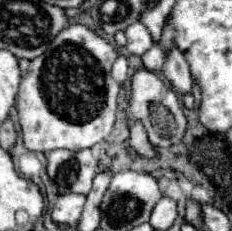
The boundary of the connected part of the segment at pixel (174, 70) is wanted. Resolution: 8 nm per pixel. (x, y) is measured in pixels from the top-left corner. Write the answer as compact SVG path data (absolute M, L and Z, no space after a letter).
M173 49L173 51L165 57L163 75L169 79L171 87L173 87L179 95L193 93L193 79L191 79L191 73L189 73L189 65L187 65L185 57L183 57L177 49Z

